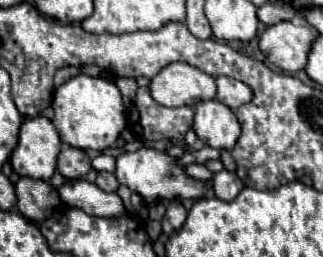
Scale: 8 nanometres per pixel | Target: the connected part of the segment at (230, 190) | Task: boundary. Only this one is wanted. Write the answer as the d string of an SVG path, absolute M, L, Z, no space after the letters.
M222 170L218 174L214 174L212 178L212 186L214 186L214 194L226 202L234 200L238 196L238 192L244 188L242 180L238 178L236 172L228 172L228 170Z

